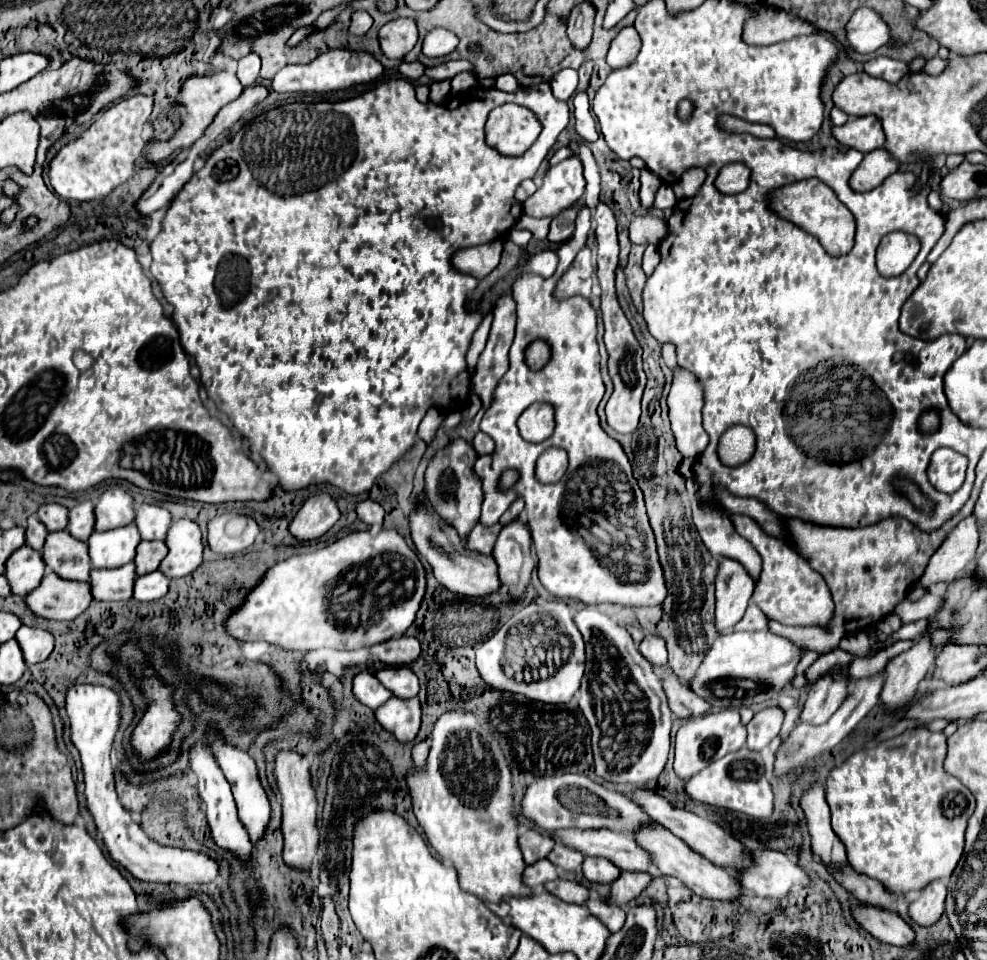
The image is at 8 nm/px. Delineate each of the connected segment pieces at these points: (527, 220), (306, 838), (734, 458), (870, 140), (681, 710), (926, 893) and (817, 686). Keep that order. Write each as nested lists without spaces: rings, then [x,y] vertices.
[[[523,214],[514,228],[529,230],[533,238],[543,240],[548,235],[551,220],[551,218],[537,219]]]
[[[282,749],[274,755],[274,777],[276,785],[282,795],[282,835],[284,835],[284,861],[292,869],[298,871],[310,871],[314,865],[314,857],[318,853],[320,845],[320,833],[316,827],[318,821],[318,801],[316,801],[316,791],[312,785],[310,777],[310,761],[306,755],[292,751],[292,749]]]
[[[732,425],[718,443],[718,457],[728,467],[738,467],[746,463],[756,449],[756,437],[750,427]]]
[[[864,115],[864,117],[850,117],[848,123],[842,127],[834,127],[832,133],[836,139],[852,149],[858,149],[862,153],[870,153],[874,149],[880,149],[886,143],[886,135],[882,129],[882,123],[876,115]]]
[[[664,667],[666,675],[666,683],[664,683],[664,691],[670,703],[670,709],[676,713],[676,717],[680,719],[688,719],[688,717],[700,717],[704,713],[710,711],[710,705],[704,703],[702,699],[698,699],[694,693],[688,693],[686,685],[680,685],[676,675],[670,671],[670,667]]]
[[[932,881],[924,887],[920,899],[910,905],[910,917],[918,925],[934,925],[944,913],[946,885],[942,881]]]
[[[822,675],[816,683],[810,685],[800,721],[808,725],[824,725],[846,697],[848,681],[834,681],[830,675]]]

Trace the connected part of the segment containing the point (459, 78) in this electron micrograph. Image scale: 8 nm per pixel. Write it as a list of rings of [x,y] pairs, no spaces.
[[[470,71],[456,73],[450,81],[452,81],[452,95],[458,95],[458,93],[462,93],[462,91],[472,89],[472,87],[478,85],[478,77],[474,73],[470,73]]]

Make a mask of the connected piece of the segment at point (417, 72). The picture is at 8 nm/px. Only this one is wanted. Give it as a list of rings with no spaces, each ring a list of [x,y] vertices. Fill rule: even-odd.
[[[402,61],[402,63],[400,63],[400,73],[402,73],[406,79],[418,81],[418,79],[424,75],[424,65],[422,65],[420,61],[416,61],[416,63],[406,63],[406,61]]]

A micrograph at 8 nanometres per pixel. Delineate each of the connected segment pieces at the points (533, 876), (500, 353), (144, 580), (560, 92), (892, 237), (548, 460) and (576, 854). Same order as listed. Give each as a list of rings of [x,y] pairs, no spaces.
[[[540,859],[532,865],[526,865],[522,873],[522,883],[528,887],[540,887],[552,879],[558,879],[558,871],[548,859]]]
[[[504,293],[498,297],[492,311],[492,329],[488,335],[488,343],[478,357],[476,371],[472,377],[472,391],[480,397],[482,407],[488,409],[492,403],[494,389],[500,377],[508,371],[508,349],[514,339],[516,325],[516,303]]]
[[[152,571],[148,575],[136,577],[132,597],[136,601],[154,601],[154,599],[160,599],[168,593],[168,585],[170,585],[170,579],[166,579],[164,573]]]
[[[562,69],[558,75],[552,77],[550,85],[552,85],[552,91],[554,91],[554,95],[558,99],[568,101],[576,93],[576,87],[578,87],[578,73],[576,73],[576,69]]]
[[[894,231],[890,235],[886,235],[880,245],[878,245],[878,253],[876,253],[876,265],[880,275],[884,277],[894,277],[904,273],[920,250],[920,241],[910,233],[902,233],[902,231]]]
[[[552,447],[540,455],[540,459],[536,462],[535,473],[539,475],[541,483],[556,483],[562,479],[566,467],[568,467],[566,453],[562,449],[556,451],[556,447]]]
[[[556,843],[556,845],[554,845],[554,849],[548,853],[548,859],[550,859],[558,869],[570,871],[570,873],[572,873],[572,871],[578,871],[580,865],[582,865],[582,861],[584,861],[584,857],[582,857],[580,851],[572,849],[572,847],[566,847],[566,845],[562,845],[562,843]]]

